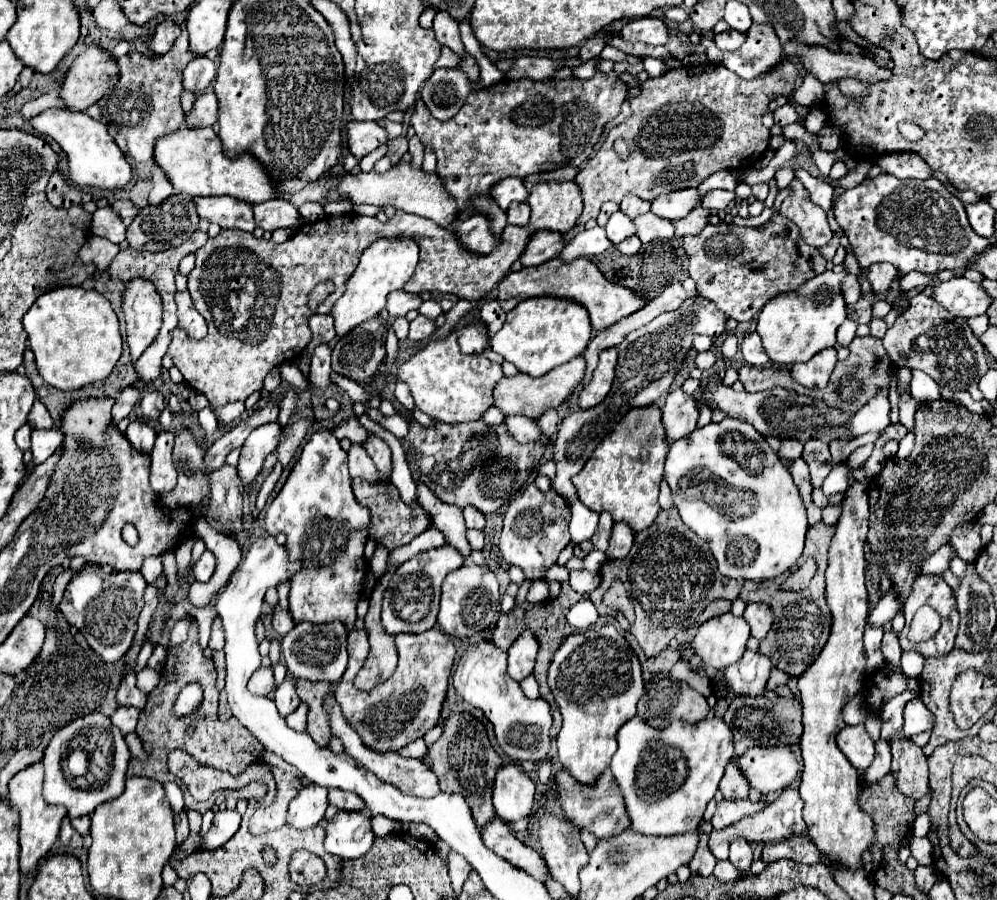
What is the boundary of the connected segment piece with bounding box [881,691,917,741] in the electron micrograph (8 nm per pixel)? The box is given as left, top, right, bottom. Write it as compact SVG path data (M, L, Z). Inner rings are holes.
M903 691L897 697L893 697L881 711L881 719L883 719L883 727L881 727L881 739L889 741L895 735L899 735L901 725L903 725L903 709L905 703L909 703L911 699L915 699L917 693L915 691Z

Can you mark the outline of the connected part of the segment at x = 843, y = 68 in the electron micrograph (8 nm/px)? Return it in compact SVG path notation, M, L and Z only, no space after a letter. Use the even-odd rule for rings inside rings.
M795 41L785 45L789 57L799 57L801 65L815 75L821 83L831 83L835 79L853 77L867 83L885 81L891 77L889 67L879 67L869 57L851 55L851 53L831 53L825 47L807 47Z

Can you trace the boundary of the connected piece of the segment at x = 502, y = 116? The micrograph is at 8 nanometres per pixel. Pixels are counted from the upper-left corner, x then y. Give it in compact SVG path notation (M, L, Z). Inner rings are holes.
M595 71L595 75L587 81L575 77L543 79L543 81L533 81L529 77L517 81L503 79L491 87L471 91L461 111L449 121L435 119L429 113L429 109L421 103L421 99L417 99L409 123L419 135L421 143L433 147L437 155L437 173L443 185L455 197L459 209L463 211L469 207L469 195L489 193L493 183L505 177L523 179L533 173L553 171L565 165L583 165L593 155L603 135L603 127L619 115L621 105L625 101L625 93L627 93L627 85L621 83L615 73L601 73L601 71Z

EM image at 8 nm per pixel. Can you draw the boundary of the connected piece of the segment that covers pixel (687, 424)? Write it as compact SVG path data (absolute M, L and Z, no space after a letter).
M673 389L663 405L663 425L667 431L667 441L673 443L681 437L687 437L697 427L699 409L693 395L687 395L683 389Z

